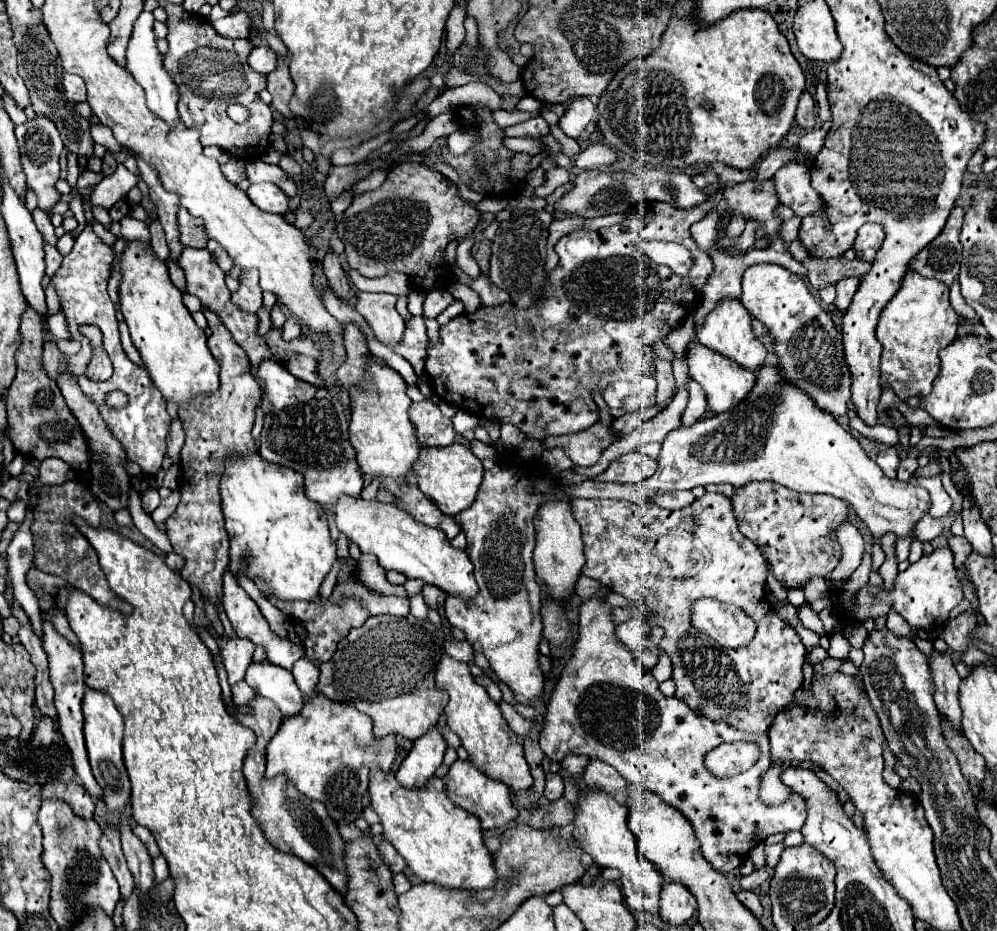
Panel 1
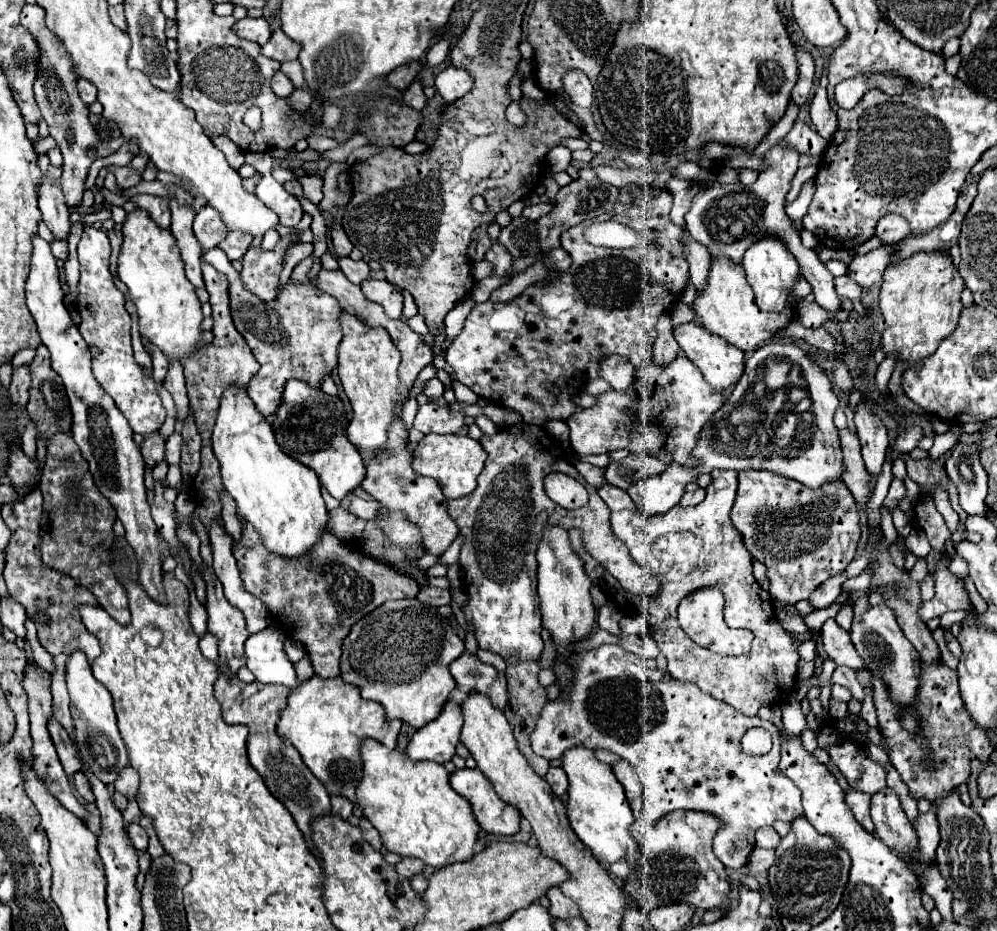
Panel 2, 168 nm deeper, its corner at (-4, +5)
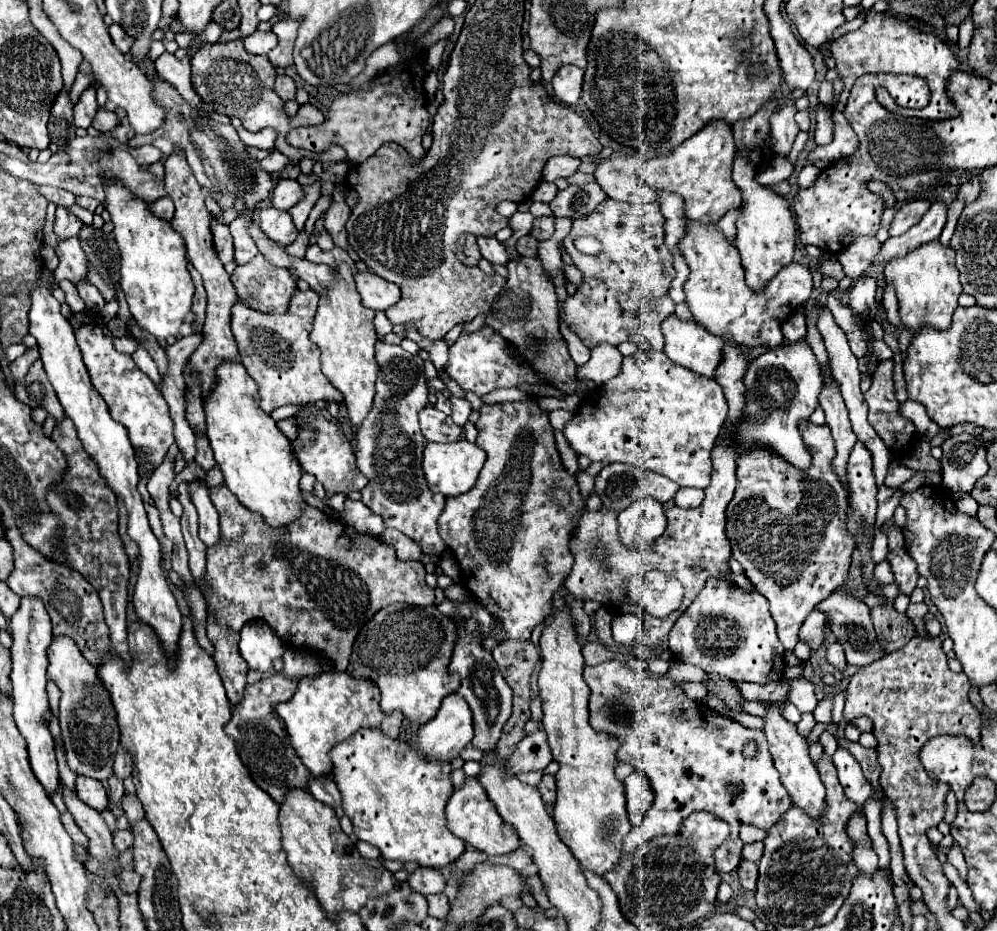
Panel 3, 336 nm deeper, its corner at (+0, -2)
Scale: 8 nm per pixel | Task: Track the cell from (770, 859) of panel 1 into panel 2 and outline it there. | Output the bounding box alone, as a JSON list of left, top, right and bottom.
[748,848,774,874]

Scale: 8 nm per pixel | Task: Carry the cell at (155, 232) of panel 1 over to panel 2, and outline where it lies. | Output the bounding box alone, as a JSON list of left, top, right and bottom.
[130,194,170,228]

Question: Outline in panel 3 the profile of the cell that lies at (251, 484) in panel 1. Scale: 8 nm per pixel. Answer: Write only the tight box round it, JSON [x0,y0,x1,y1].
[204,361,306,527]

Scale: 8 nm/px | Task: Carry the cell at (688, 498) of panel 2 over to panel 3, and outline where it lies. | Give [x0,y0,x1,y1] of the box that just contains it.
[674,489,704,509]

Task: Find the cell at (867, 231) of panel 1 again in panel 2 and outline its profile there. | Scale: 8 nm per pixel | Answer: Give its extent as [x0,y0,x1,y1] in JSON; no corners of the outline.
[876,214,910,244]

